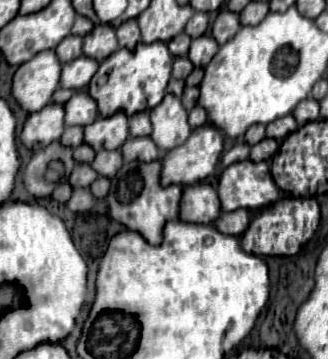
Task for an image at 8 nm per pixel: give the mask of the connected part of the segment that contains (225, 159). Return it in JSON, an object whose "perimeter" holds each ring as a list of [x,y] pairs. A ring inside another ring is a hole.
{"perimeter":[[[237,143],[231,151],[227,151],[223,157],[221,157],[221,163],[227,167],[227,165],[233,165],[233,163],[239,163],[239,161],[245,161],[249,159],[249,151],[251,147],[247,143]]]}

